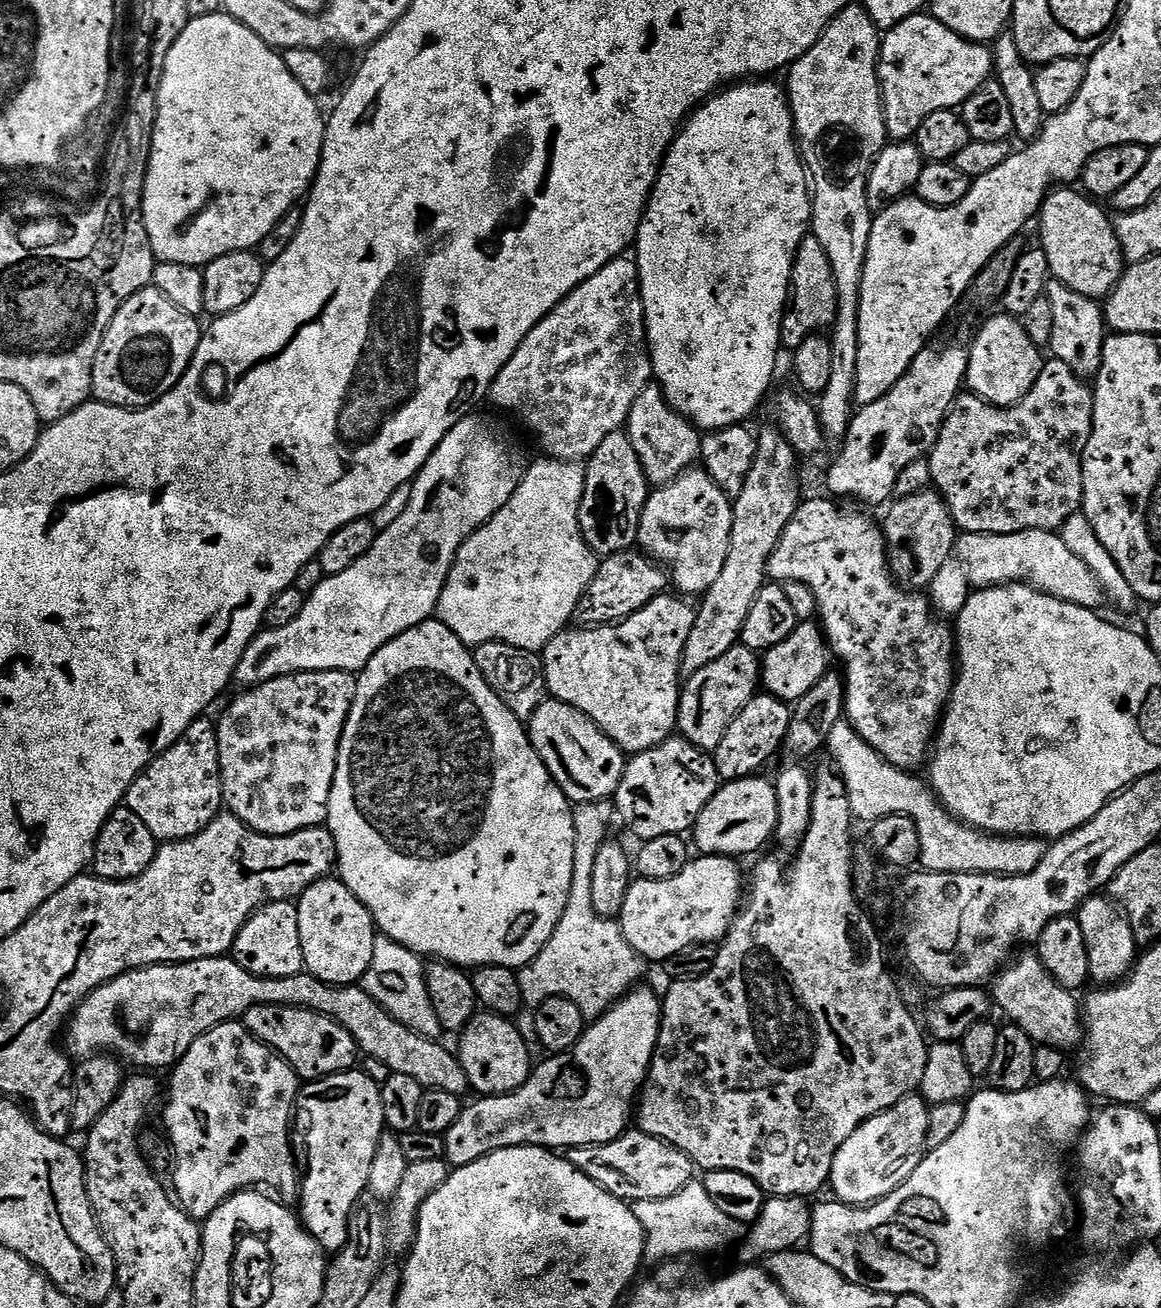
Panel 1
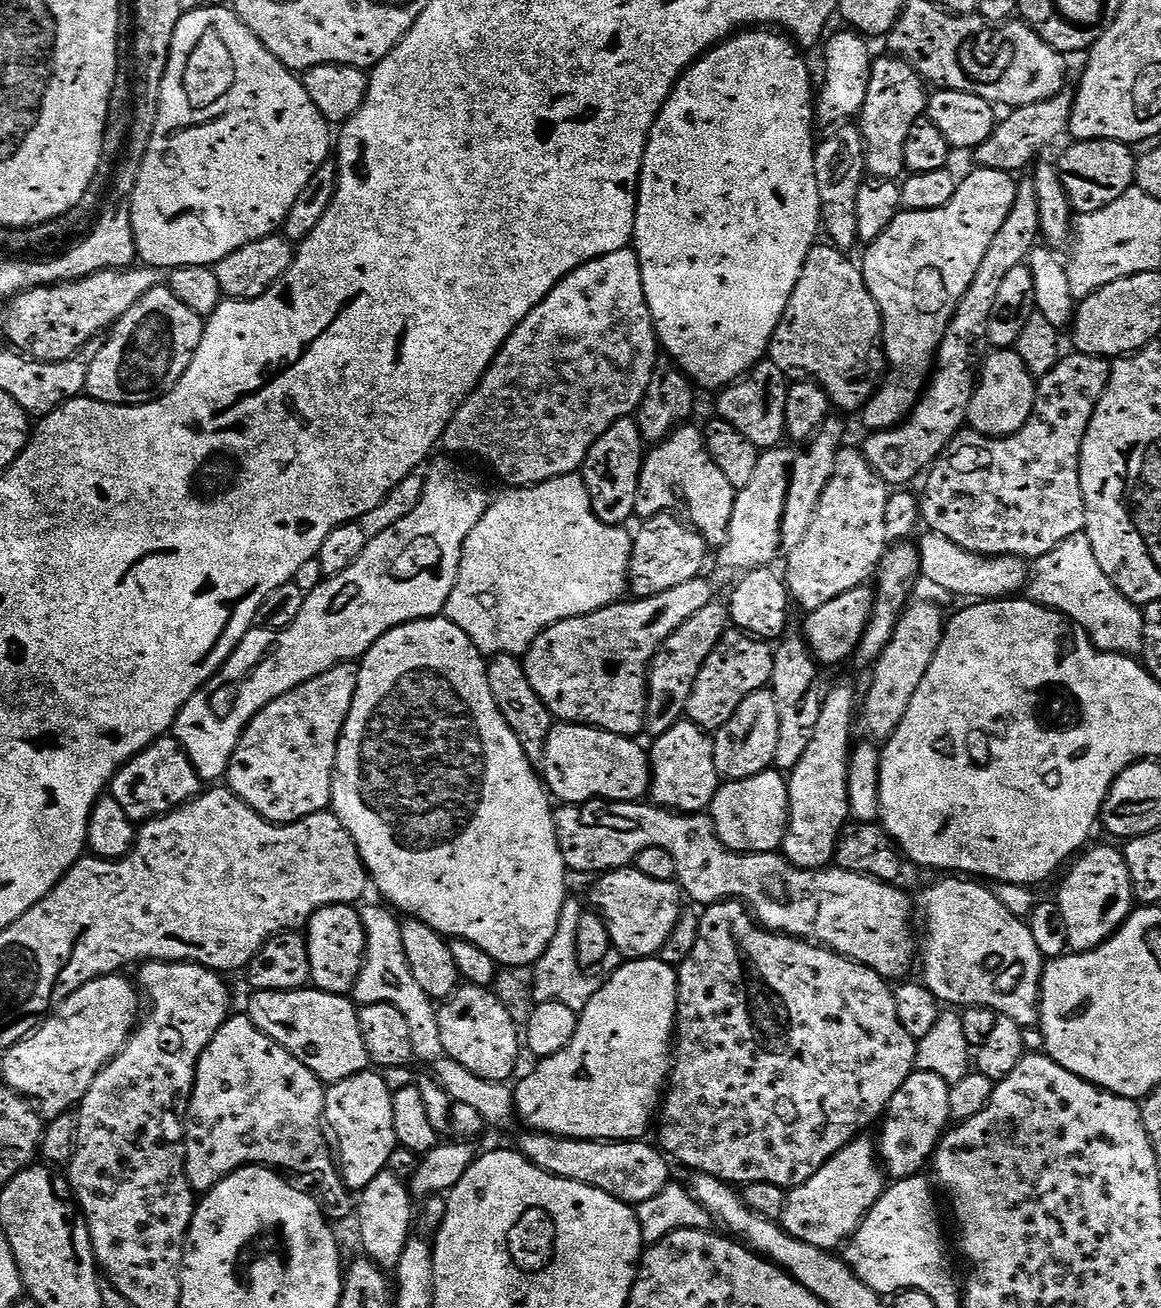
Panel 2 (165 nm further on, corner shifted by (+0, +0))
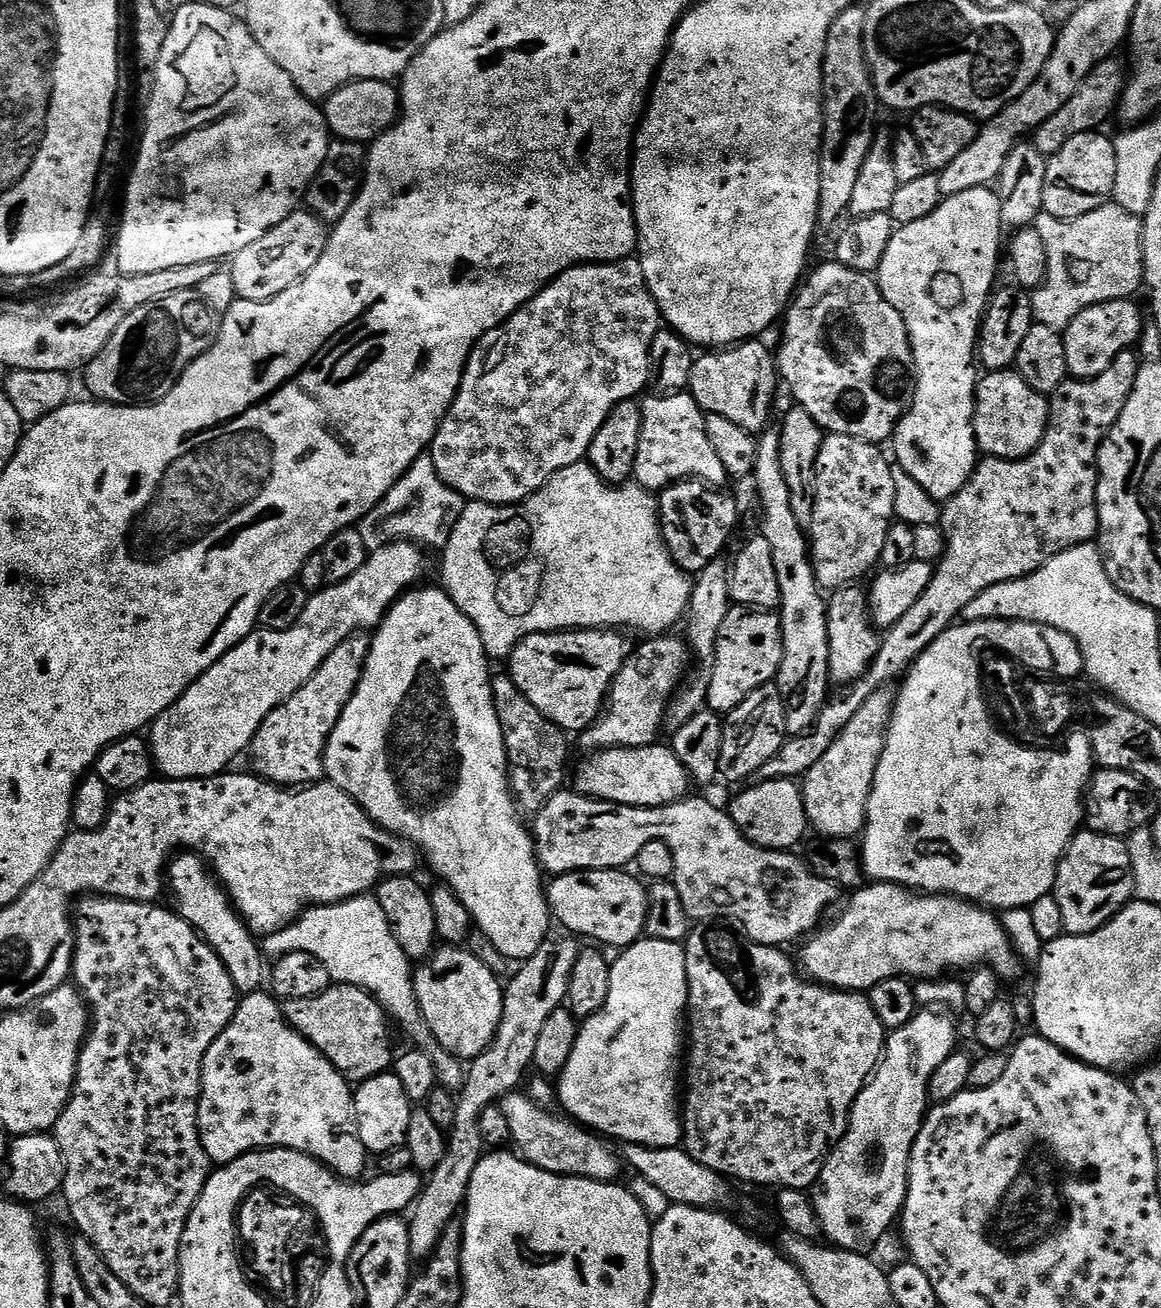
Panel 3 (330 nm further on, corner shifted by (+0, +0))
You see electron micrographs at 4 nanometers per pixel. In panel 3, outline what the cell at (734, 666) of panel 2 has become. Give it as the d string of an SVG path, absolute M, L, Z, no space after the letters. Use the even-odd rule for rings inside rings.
M729 607L726 622L718 630L714 662L710 665L707 707L717 714L733 712L754 690L775 681L783 653L780 618L775 611Z

